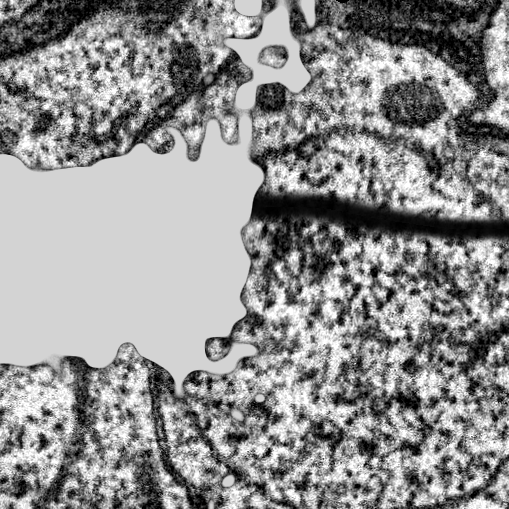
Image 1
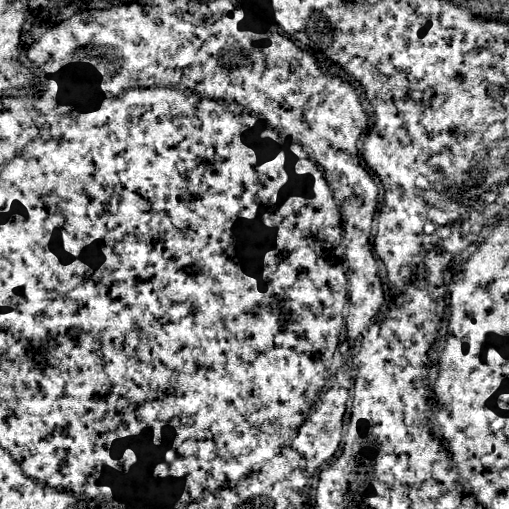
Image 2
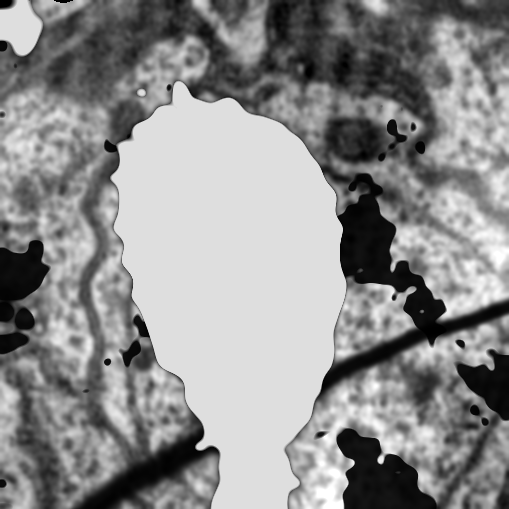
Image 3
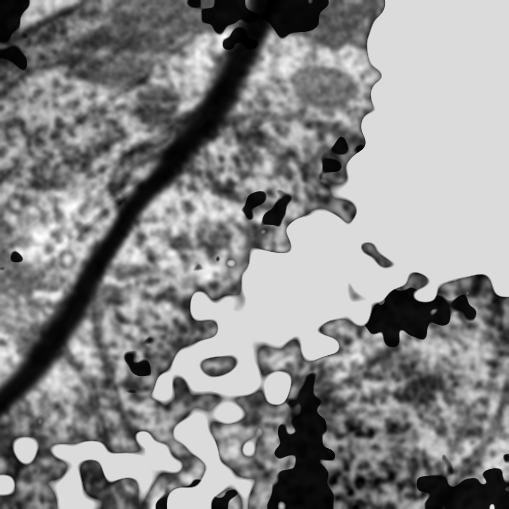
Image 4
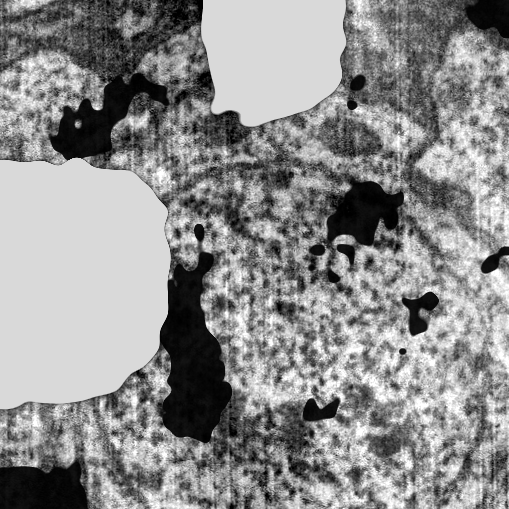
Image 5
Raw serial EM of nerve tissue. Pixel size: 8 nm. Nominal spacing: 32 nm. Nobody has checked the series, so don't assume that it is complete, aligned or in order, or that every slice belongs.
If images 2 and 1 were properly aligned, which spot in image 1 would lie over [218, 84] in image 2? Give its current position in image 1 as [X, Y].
[283, 132]

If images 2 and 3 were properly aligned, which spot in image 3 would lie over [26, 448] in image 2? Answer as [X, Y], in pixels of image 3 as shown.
[442, 474]

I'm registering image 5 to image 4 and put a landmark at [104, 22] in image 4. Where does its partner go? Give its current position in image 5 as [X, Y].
[110, 5]

